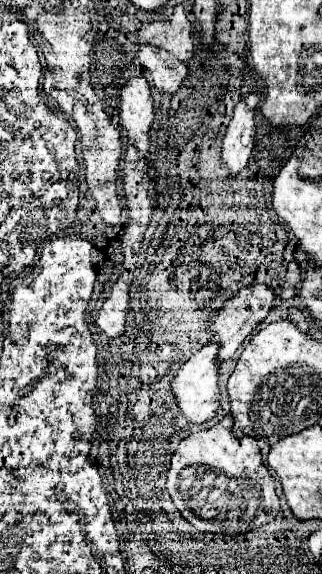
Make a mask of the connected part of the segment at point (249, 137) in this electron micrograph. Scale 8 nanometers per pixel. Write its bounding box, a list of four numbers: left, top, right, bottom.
[222,93,260,175]

